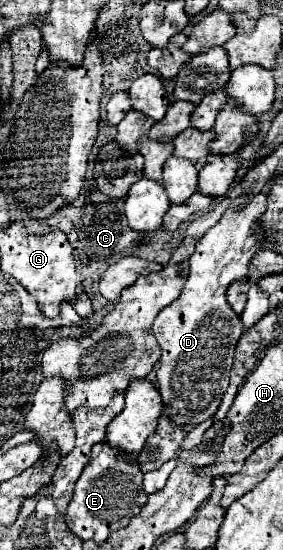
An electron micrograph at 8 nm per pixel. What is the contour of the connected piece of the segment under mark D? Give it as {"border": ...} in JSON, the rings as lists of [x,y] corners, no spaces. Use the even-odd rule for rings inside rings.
{"border":[[[265,192],[241,194],[233,200],[221,220],[197,242],[197,248],[189,258],[189,276],[181,296],[165,306],[155,318],[153,334],[163,350],[161,368],[157,370],[163,412],[157,430],[147,440],[163,440],[163,444],[147,444],[141,454],[161,454],[161,464],[175,456],[181,442],[195,426],[217,412],[219,400],[223,398],[223,392],[227,392],[233,350],[245,328],[241,318],[229,308],[225,292],[231,282],[241,280],[247,274],[249,260],[261,250],[265,236],[263,228],[259,228],[259,216],[265,212],[265,200]]]}

